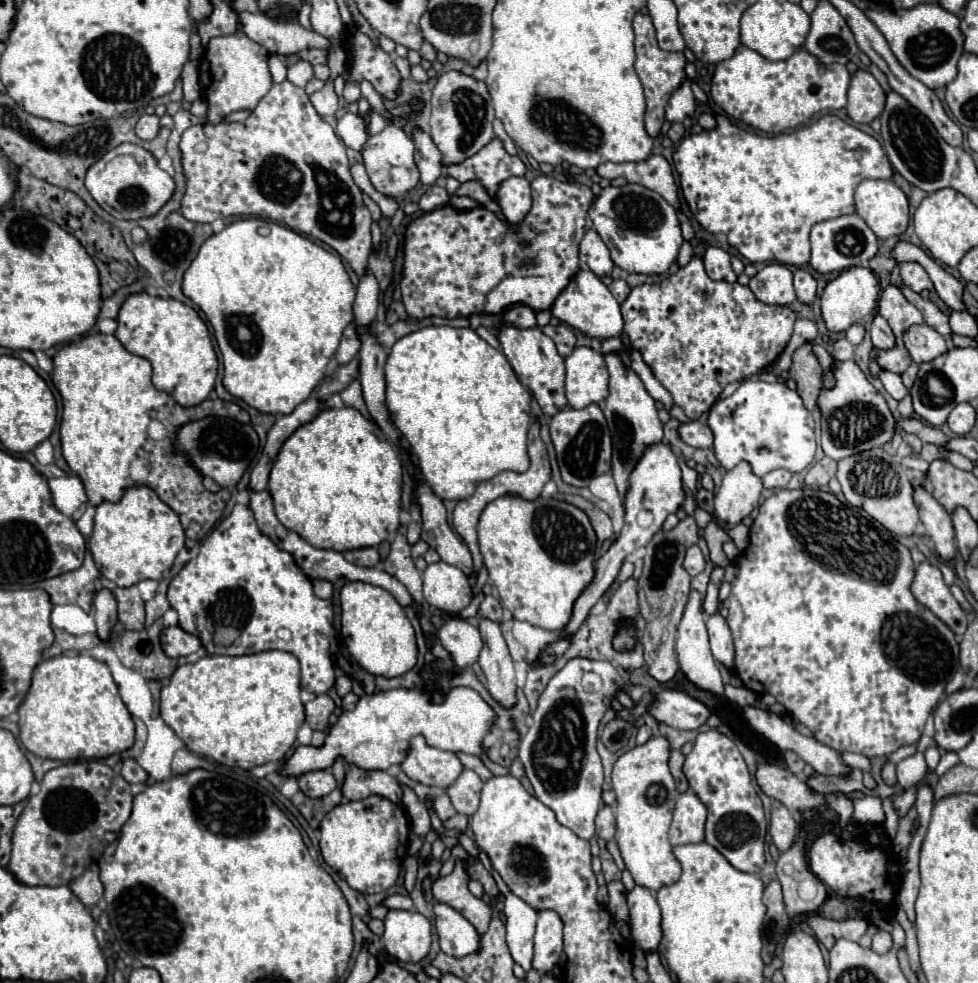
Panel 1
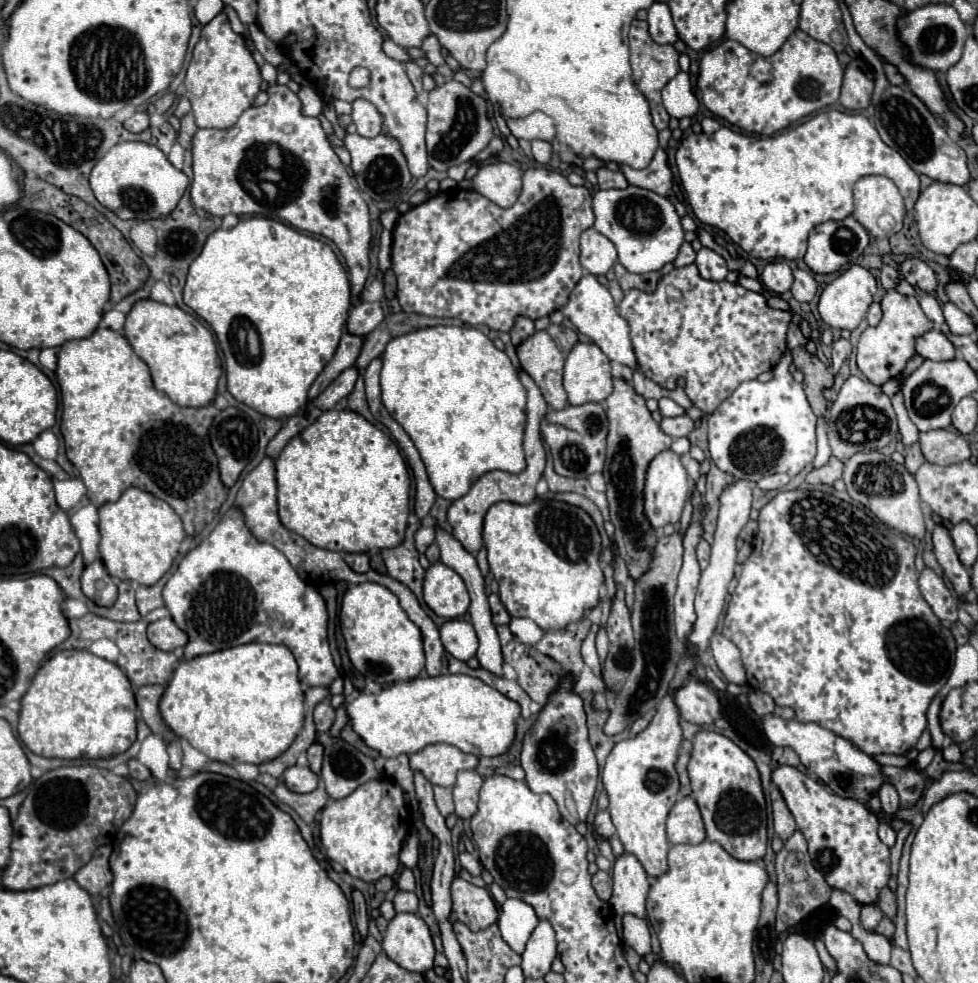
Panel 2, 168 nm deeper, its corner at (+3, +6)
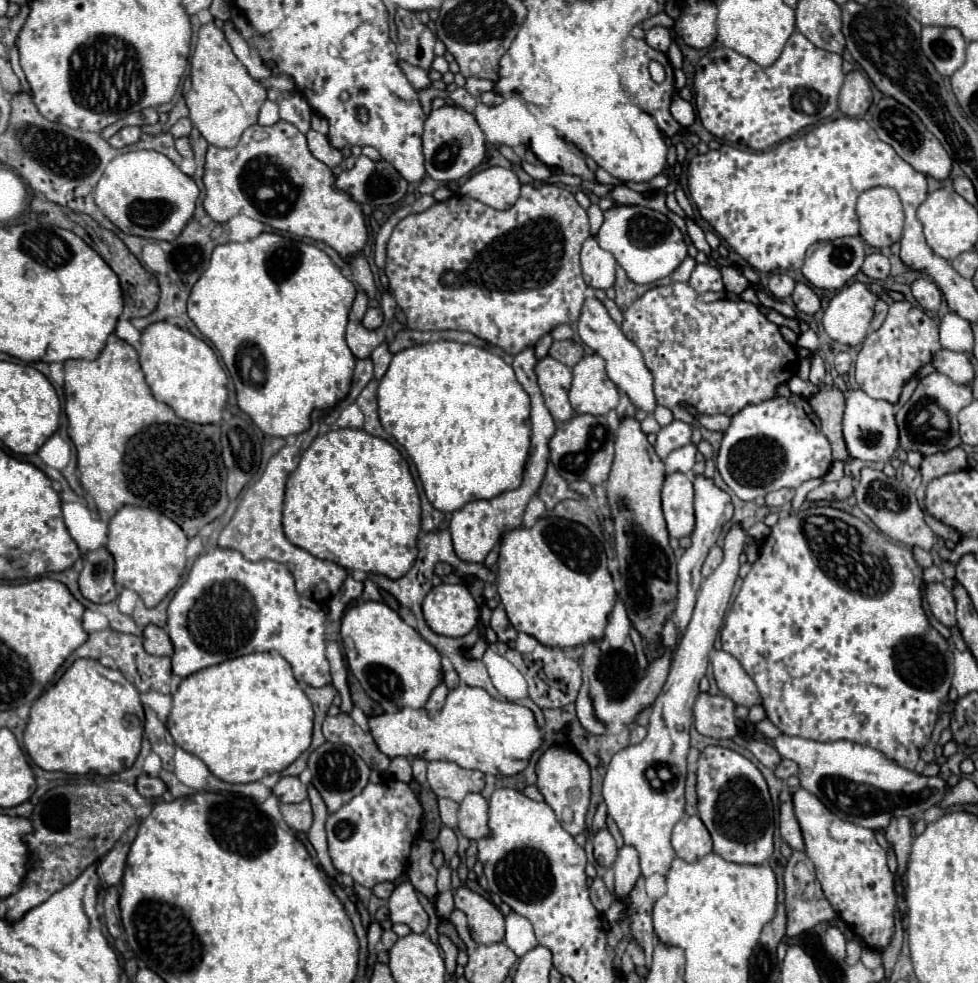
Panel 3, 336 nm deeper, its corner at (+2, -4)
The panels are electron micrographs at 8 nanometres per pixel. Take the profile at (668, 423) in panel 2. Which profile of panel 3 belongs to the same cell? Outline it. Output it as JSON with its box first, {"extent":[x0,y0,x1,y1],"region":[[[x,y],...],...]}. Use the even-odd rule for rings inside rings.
{"extent":[655,420,691,460],"region":[[[673,420],[671,424],[667,424],[659,430],[657,442],[655,442],[655,452],[659,454],[661,460],[665,460],[673,450],[677,450],[689,442],[691,442],[691,426],[681,420]]]}

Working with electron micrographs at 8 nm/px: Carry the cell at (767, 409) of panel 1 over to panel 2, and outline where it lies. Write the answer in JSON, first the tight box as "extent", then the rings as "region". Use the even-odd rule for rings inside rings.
{"extent":[708,352,816,482],"region":[[[786,352],[774,366],[774,376],[770,382],[742,382],[708,416],[710,458],[720,470],[732,474],[734,478],[758,482],[762,476],[776,472],[796,476],[814,460],[816,416],[810,410],[802,384],[798,384],[788,372],[790,364],[792,354]]]}

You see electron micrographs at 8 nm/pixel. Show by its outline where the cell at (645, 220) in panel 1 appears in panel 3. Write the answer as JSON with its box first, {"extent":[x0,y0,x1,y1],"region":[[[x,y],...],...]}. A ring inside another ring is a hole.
{"extent":[597,206,687,284],"region":[[[615,206],[607,210],[597,242],[615,256],[617,264],[635,284],[651,284],[667,278],[687,256],[687,244],[679,228],[665,214],[645,206]]]}

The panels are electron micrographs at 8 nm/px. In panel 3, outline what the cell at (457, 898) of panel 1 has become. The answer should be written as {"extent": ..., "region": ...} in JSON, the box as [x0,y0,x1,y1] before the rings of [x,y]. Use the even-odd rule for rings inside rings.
{"extent":[455,888,505,944],"region":[[[469,888],[455,890],[455,908],[463,910],[469,920],[469,930],[475,942],[495,944],[505,936],[505,918],[503,914],[483,896]]]}

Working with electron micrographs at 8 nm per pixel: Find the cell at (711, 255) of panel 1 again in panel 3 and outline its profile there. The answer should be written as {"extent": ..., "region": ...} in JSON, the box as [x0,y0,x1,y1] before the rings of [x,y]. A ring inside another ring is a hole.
{"extent":[689,264,723,294],"region":[[[697,264],[691,278],[689,278],[689,286],[703,294],[703,292],[721,292],[723,290],[723,280],[721,280],[721,272],[715,266],[709,264]]]}

